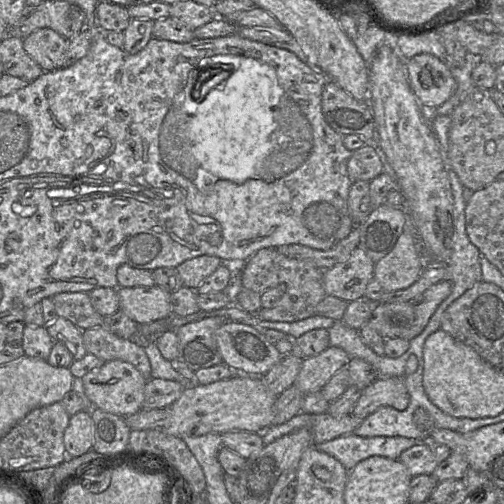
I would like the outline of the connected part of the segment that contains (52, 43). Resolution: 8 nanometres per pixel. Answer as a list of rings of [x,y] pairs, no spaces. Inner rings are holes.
[[[41,28],[23,39],[23,47],[43,71],[53,71],[63,67],[68,42],[54,30]]]

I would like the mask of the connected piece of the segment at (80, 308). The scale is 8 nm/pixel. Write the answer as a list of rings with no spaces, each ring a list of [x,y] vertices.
[[[63,292],[52,297],[59,317],[70,320],[82,331],[103,327],[103,317],[93,307],[87,292]]]

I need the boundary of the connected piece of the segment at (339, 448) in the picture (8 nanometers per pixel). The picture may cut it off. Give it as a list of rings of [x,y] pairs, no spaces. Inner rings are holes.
[[[350,433],[314,446],[338,460],[347,471],[351,471],[359,462],[372,456],[398,459],[402,452],[419,442],[421,441],[401,436],[360,437]]]

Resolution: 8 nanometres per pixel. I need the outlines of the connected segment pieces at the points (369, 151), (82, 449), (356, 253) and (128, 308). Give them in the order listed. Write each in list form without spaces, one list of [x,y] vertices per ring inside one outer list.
[[[366,143],[353,151],[347,163],[348,176],[351,183],[356,181],[372,181],[383,172],[383,164],[378,155],[376,145]]]
[[[79,411],[70,416],[63,441],[67,457],[78,457],[92,449],[94,422],[90,411]]]
[[[357,247],[346,261],[324,270],[326,295],[348,303],[364,298],[368,283],[374,279],[374,264],[367,253]]]
[[[157,285],[118,287],[120,310],[135,322],[148,324],[172,314],[171,292]]]

